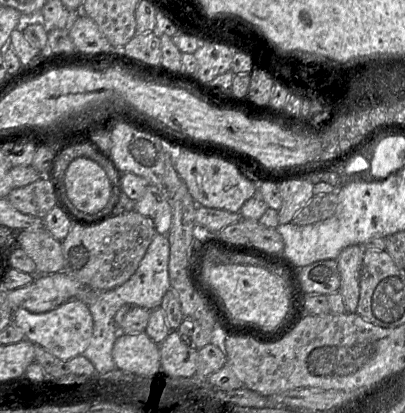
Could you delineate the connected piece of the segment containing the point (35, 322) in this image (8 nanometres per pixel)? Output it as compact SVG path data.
M70 299L46 313L36 314L26 309L15 310L11 324L20 328L27 340L43 347L61 361L82 355L93 334L93 318L88 305L81 299Z

